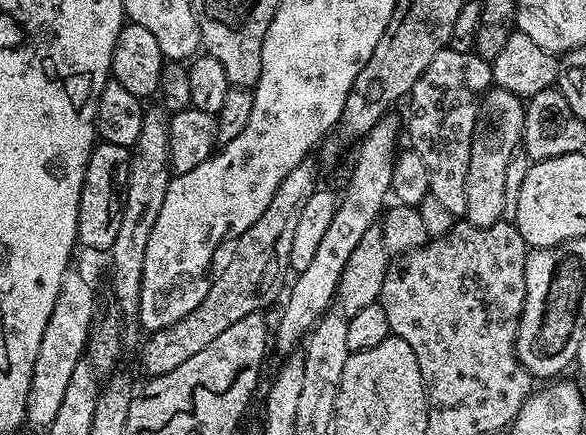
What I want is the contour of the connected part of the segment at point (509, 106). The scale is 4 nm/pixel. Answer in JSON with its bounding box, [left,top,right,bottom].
[464,88,525,228]

